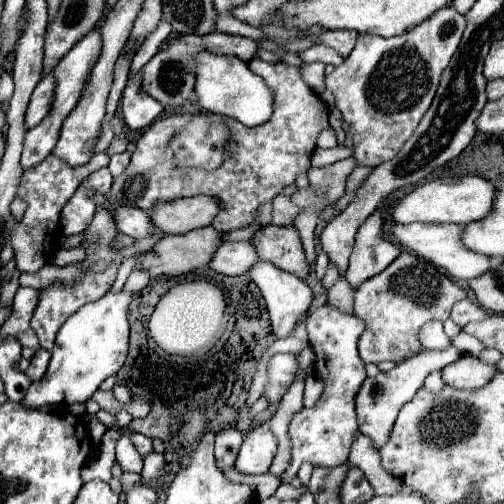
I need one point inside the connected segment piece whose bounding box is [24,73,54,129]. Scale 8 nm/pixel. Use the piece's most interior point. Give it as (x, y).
(39, 105)

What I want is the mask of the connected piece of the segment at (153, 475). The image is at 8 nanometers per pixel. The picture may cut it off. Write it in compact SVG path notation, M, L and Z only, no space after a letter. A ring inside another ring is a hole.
M150 453L144 457L144 471L142 471L142 479L144 481L152 481L158 479L164 473L164 455L162 453Z

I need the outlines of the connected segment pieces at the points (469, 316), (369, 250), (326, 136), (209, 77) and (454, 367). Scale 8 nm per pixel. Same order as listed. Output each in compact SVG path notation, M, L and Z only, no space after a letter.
M462 299L460 303L456 303L450 313L450 319L460 327L464 327L466 323L472 323L472 321L482 321L484 317L488 317L488 313L482 307L474 305L470 299Z
M382 209L374 211L358 229L356 245L350 257L350 267L346 271L346 279L352 287L358 287L366 279L382 273L398 255L400 245L392 243L384 231Z
M332 127L324 129L320 135L318 135L318 147L336 147L336 131Z
M202 51L196 55L196 95L200 107L216 115L238 119L246 127L256 127L272 117L272 89L256 73L248 69L248 63L232 55L214 55Z
M462 355L452 365L442 369L442 381L454 389L480 389L496 373L494 365L486 365L482 359L472 355Z

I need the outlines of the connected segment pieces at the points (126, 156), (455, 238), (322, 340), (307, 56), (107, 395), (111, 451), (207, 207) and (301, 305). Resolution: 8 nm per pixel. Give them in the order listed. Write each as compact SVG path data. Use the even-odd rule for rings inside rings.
M128 151L118 153L118 155L112 155L110 165L108 165L108 169L110 169L112 177L118 177L118 175L122 173L122 169L128 165L128 161L130 161L130 153L128 153Z
M410 223L410 225L394 225L392 227L392 239L398 239L398 243L408 249L410 253L416 253L422 259L430 259L430 263L446 269L452 277L470 281L472 277L484 275L492 261L486 255L474 253L462 245L462 233L464 225L440 225L440 223Z
M324 305L306 317L306 327L310 335L310 345L316 353L314 375L326 383L326 389L314 407L304 407L296 411L288 425L288 437L292 441L292 451L290 451L292 459L288 469L280 475L284 483L296 477L304 461L310 461L312 465L340 465L340 461L348 461L352 437L358 431L354 399L366 377L364 363L356 347L358 337L364 331L362 319L346 315L330 305Z
M312 45L310 49L300 53L300 59L304 63L314 63L314 61L322 61L322 63L332 63L334 67L340 65L344 61L344 57L340 57L334 49L326 47L326 45Z
M96 391L92 395L92 399L100 405L100 409L108 411L108 413L118 413L122 409L122 405L116 401L116 397L112 395L112 391Z
M108 429L102 437L102 443L100 443L100 457L94 461L94 463L88 463L84 467L84 473L82 473L82 481L88 483L92 479L100 479L100 481L109 482L112 477L112 468L115 463L115 446L118 437L122 433L116 431L116 429Z
M198 195L188 199L176 199L172 203L160 203L150 213L154 225L170 235L184 235L192 229L208 227L218 215L220 205L216 199Z
M268 261L256 263L250 269L248 275L260 287L260 291L262 291L262 295L266 299L266 307L268 307L268 311L272 311L272 319L270 321L272 321L274 335L276 337L288 337L294 331L296 323L306 317L306 313L308 313L308 309L312 305L312 289L306 285L304 279L300 279L296 275L290 275L290 273L274 267Z

